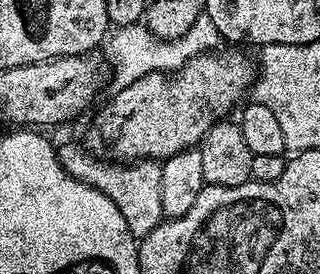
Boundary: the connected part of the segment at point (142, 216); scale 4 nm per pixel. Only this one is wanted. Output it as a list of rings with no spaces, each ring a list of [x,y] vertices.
[[[75,148],[71,152],[72,165],[70,164],[70,167],[72,169],[83,168],[82,175],[87,183],[101,190],[101,194],[105,194],[105,198],[109,198],[113,206],[121,210],[121,218],[125,218],[125,226],[129,226],[129,234],[142,238],[148,236],[158,224],[164,223],[165,217],[161,206],[163,166],[160,161],[137,160],[124,163],[122,166],[111,166],[115,168],[102,168],[99,165],[100,157],[95,156],[90,156],[83,148]]]

